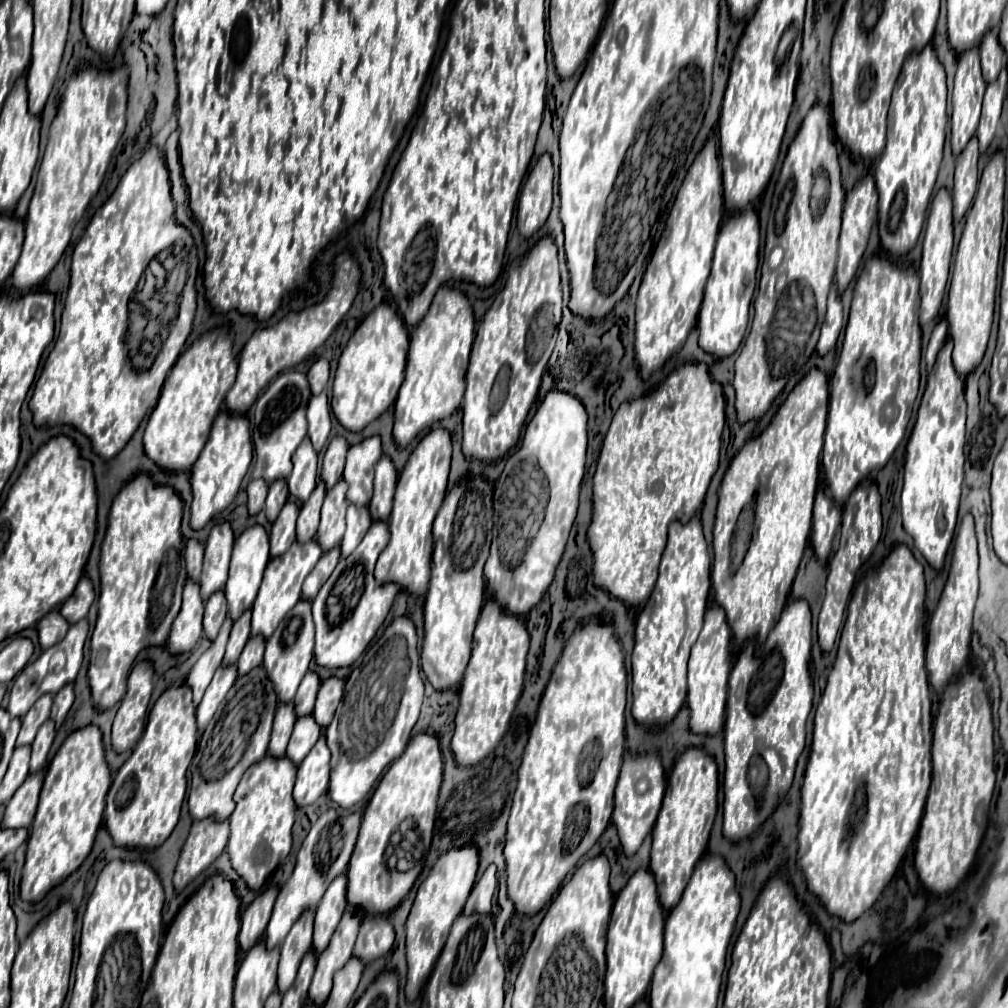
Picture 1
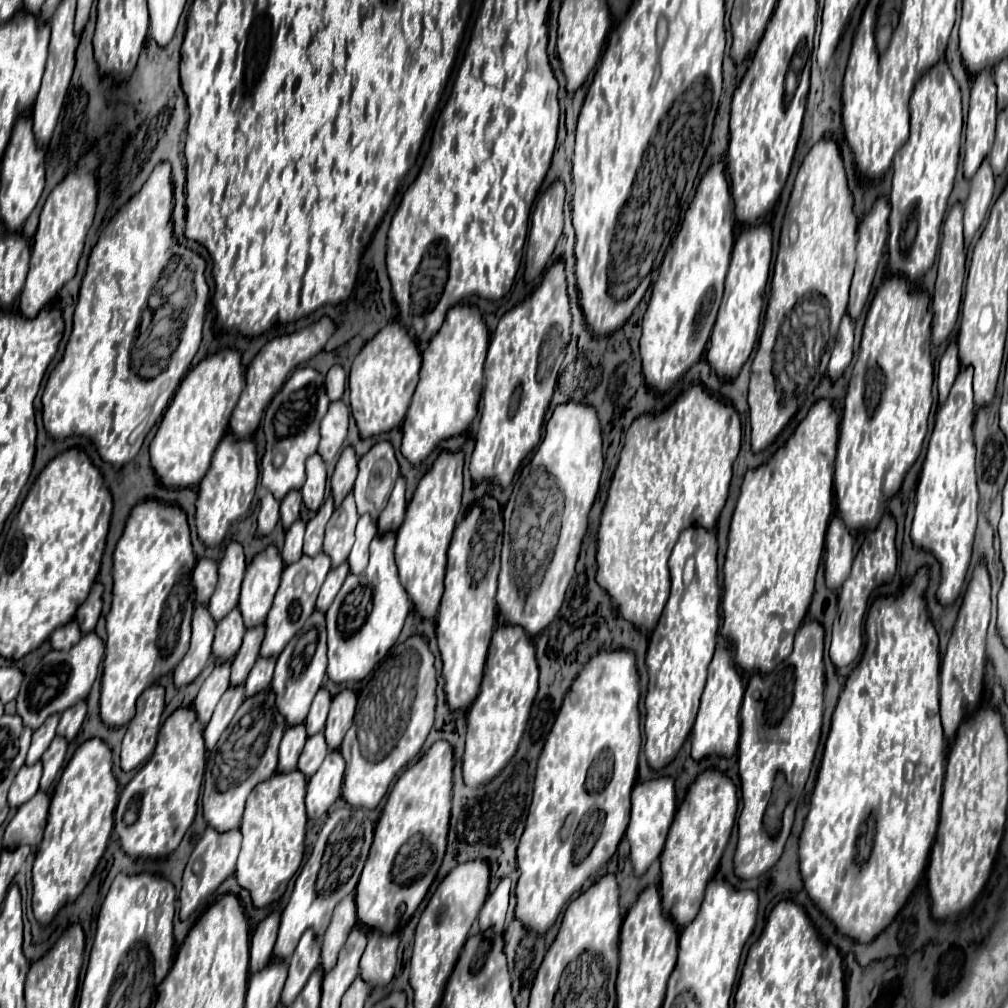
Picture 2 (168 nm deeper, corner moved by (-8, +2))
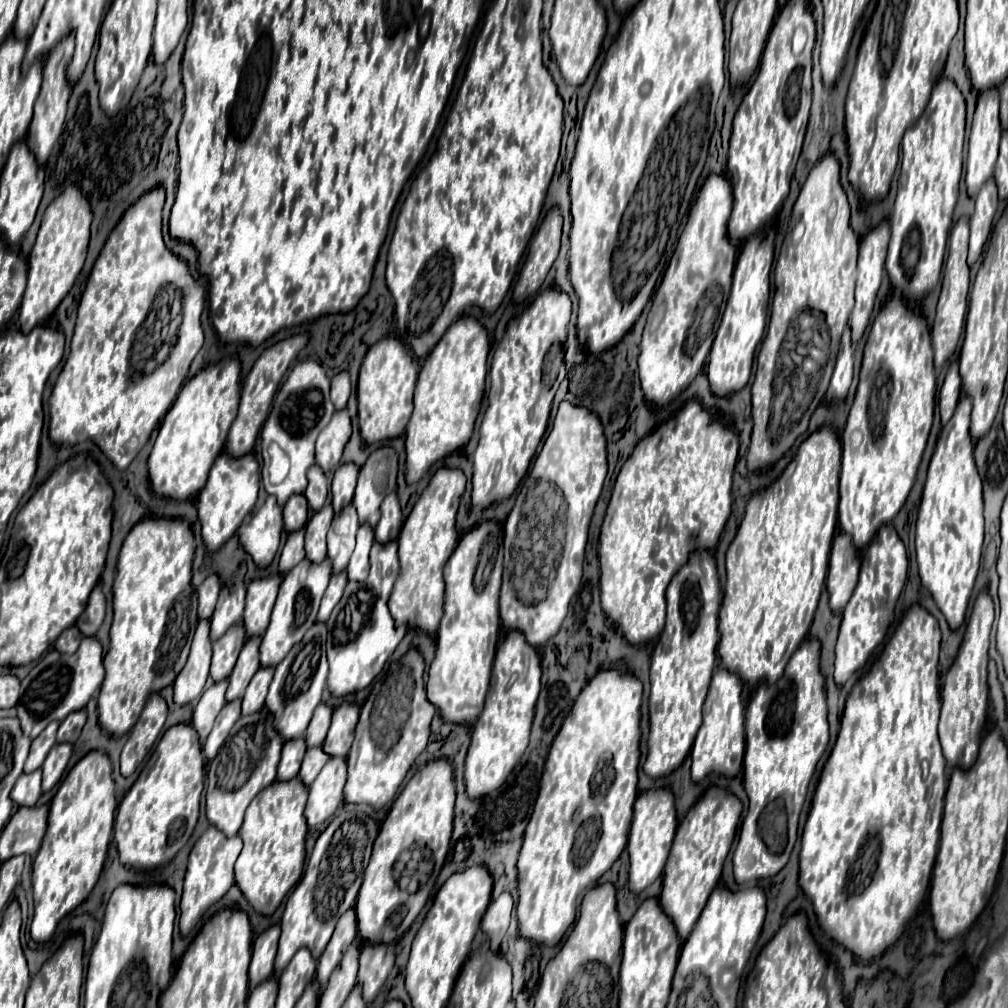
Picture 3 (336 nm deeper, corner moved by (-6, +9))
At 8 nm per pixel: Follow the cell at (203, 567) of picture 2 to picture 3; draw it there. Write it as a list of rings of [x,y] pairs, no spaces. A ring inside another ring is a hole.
[[[209,574],[203,584],[197,588],[197,596],[199,596],[199,618],[211,618],[215,602],[217,602],[217,594],[219,594],[221,582],[217,574]]]

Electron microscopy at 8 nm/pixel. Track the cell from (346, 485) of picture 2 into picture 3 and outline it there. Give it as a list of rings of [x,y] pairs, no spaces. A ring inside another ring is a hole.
[[[353,462],[341,464],[335,470],[335,476],[331,482],[331,502],[333,502],[335,512],[339,512],[345,504],[351,502],[355,484],[357,484],[357,476],[359,476],[359,466]]]

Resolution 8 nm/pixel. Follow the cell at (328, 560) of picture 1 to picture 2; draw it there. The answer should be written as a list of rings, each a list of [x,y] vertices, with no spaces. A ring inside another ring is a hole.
[[[343,563],[337,569],[329,571],[329,575],[327,575],[327,579],[325,579],[323,587],[321,587],[321,593],[317,597],[317,609],[319,611],[325,613],[329,609],[329,605],[333,603],[333,599],[339,593],[339,589],[341,589],[341,585],[343,585],[347,575],[349,575],[349,565],[347,563]]]

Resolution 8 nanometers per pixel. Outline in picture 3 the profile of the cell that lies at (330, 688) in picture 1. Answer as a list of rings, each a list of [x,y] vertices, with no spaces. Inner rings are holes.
[[[343,702],[333,710],[331,726],[327,732],[327,738],[323,742],[323,750],[329,756],[347,756],[351,742],[353,742],[353,730],[357,724],[359,716],[359,706],[351,702]]]

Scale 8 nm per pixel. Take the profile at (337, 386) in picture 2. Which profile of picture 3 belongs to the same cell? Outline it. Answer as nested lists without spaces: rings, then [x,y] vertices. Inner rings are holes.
[[[343,370],[331,378],[331,400],[337,410],[347,406],[347,398],[351,394],[351,382],[349,382],[349,372]]]

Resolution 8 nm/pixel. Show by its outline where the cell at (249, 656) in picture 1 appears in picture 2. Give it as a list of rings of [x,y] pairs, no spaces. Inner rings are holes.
[[[259,657],[255,667],[251,669],[247,681],[245,681],[245,697],[257,695],[259,691],[267,691],[271,685],[271,677],[273,677],[273,669],[275,669],[275,659],[263,659]]]

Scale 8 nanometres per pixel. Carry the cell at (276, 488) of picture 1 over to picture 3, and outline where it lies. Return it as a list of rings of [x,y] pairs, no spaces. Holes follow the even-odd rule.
[[[293,494],[287,504],[283,506],[283,522],[285,522],[285,530],[293,532],[305,526],[307,522],[307,500],[303,494]]]

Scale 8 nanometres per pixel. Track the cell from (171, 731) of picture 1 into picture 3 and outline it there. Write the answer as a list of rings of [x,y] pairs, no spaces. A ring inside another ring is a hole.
[[[175,724],[165,730],[135,784],[117,808],[113,838],[123,864],[151,870],[169,862],[185,846],[199,818],[203,776],[205,762],[201,742],[193,726]]]

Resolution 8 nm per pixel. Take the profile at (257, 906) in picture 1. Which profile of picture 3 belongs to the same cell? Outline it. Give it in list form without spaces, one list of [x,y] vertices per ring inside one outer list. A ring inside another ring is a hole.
[[[279,926],[267,928],[263,934],[257,936],[253,942],[253,956],[249,964],[249,986],[255,988],[263,980],[273,974],[273,960],[277,954],[277,940],[279,940]]]

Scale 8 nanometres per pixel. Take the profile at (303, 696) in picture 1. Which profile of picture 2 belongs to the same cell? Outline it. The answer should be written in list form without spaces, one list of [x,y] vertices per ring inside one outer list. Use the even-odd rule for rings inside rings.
[[[321,689],[311,705],[311,711],[305,719],[305,727],[307,727],[307,735],[317,735],[325,729],[325,721],[327,721],[327,713],[329,713],[329,705],[331,705],[331,695],[327,689]]]

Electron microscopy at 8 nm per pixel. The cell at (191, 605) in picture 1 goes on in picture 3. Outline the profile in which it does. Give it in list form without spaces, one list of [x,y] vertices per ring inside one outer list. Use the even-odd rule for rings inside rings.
[[[199,620],[187,664],[173,682],[175,704],[187,704],[203,694],[211,662],[211,638],[209,620]]]

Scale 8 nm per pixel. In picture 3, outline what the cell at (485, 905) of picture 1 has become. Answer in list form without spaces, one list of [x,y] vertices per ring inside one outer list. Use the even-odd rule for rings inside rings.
[[[503,892],[499,898],[491,900],[491,904],[487,906],[487,912],[481,920],[481,930],[489,936],[491,948],[497,952],[499,944],[509,928],[509,918],[511,918],[511,910],[513,910],[513,898],[509,892]]]

